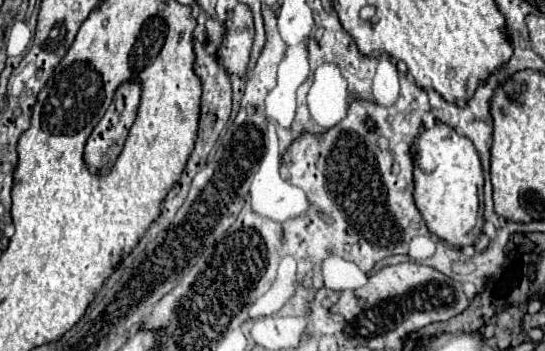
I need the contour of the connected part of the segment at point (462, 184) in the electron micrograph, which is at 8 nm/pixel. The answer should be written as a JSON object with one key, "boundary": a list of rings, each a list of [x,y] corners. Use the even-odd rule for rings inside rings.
{"boundary":[[[437,122],[435,128],[431,130],[423,130],[413,146],[413,158],[415,158],[415,204],[429,228],[431,234],[439,236],[441,240],[445,240],[447,244],[455,246],[455,248],[463,248],[469,244],[469,232],[473,232],[475,228],[481,230],[483,224],[477,224],[477,214],[479,214],[479,180],[483,180],[483,168],[481,168],[481,160],[479,154],[475,152],[475,146],[471,144],[471,140],[467,140],[465,136],[459,136],[451,126]]]}

